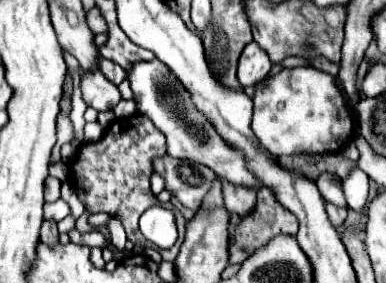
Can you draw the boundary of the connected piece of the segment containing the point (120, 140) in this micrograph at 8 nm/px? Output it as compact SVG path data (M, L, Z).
M132 115L126 119L118 119L112 123L112 127L106 129L104 137L96 143L86 143L80 147L80 151L76 153L76 159L72 161L72 173L74 173L74 185L78 191L108 191L108 193L124 193L124 203L110 203L110 201L82 201L84 207L90 213L98 213L98 211L106 211L112 217L118 217L126 229L126 235L132 243L142 243L144 235L138 229L138 219L142 213L138 213L138 207L144 207L144 211L152 205L162 205L170 211L174 211L176 215L176 225L178 225L178 241L174 243L172 249L160 249L154 243L144 241L144 247L152 247L156 249L162 259L174 261L180 245L184 241L184 231L186 231L186 219L170 205L170 203L160 203L156 199L156 195L150 189L150 175L152 175L152 163L156 157L166 155L166 137L160 129L156 129L156 125L146 117L146 115Z

